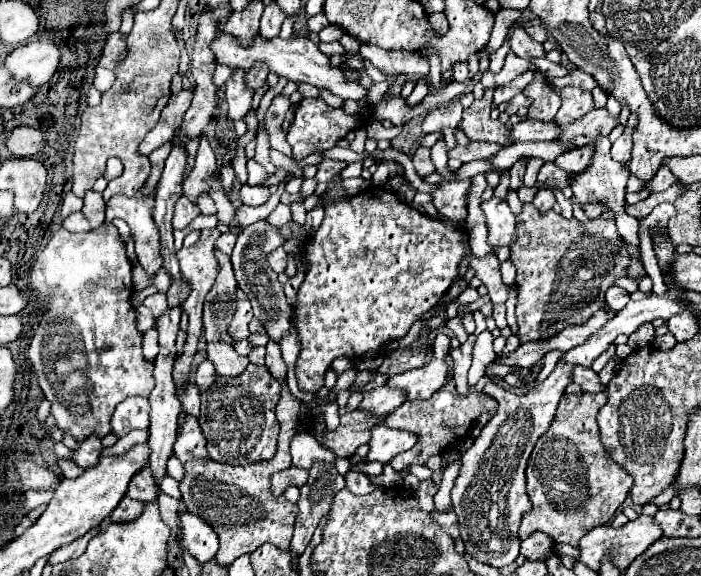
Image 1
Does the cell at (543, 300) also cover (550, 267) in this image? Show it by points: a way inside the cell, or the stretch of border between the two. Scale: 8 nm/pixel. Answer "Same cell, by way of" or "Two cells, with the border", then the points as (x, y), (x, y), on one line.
Same cell, by way of (547, 284)

